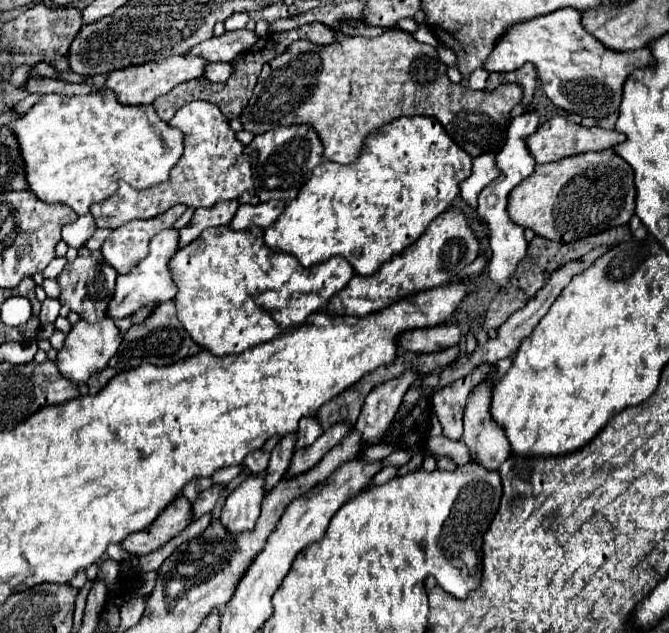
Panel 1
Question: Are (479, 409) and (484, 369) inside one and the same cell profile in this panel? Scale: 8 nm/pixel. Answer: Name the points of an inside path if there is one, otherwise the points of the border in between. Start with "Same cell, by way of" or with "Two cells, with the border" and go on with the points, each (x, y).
Two cells, with the border (461, 440), (464, 432), (463, 416), (466, 401), (479, 384), (492, 378)

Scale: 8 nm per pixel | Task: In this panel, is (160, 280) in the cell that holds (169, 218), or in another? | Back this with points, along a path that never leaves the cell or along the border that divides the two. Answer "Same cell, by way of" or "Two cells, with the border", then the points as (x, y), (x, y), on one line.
Two cells, with the border (118, 274), (130, 274), (130, 271), (136, 268), (137, 264), (144, 257), (147, 257), (151, 240), (161, 230), (166, 230), (168, 227), (173, 226)

